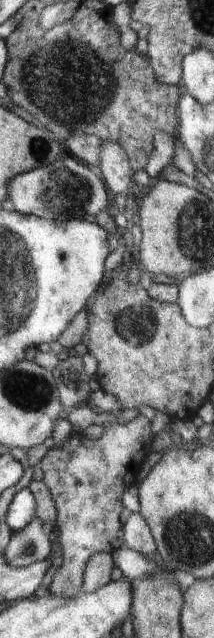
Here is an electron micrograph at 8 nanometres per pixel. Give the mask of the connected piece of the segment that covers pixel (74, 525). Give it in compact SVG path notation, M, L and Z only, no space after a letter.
M140 415L130 422L110 422L104 424L103 433L99 438L90 440L82 432L71 433L62 446L53 446L42 458L38 466L44 473L42 484L51 494L57 512L56 541L62 550L62 564L57 567L51 584L51 592L55 596L74 598L82 590L82 572L87 567L93 553L112 553L125 546L123 537L123 524L120 515L123 508L122 496L124 490L135 485L139 467L151 452L153 436L151 435L151 422Z

